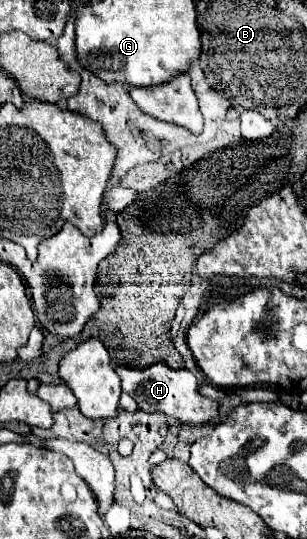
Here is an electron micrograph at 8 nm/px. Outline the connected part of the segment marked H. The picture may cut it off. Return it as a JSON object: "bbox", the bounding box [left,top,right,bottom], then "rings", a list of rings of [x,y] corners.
{"bbox":[115,363,217,425],"rings":[[[153,363],[145,369],[131,369],[125,365],[115,365],[115,373],[121,377],[123,391],[129,393],[137,401],[139,409],[143,409],[145,413],[159,411],[189,425],[209,423],[217,417],[217,401],[207,399],[197,393],[199,383],[187,369],[175,371],[175,369],[169,369],[165,363]]]}

